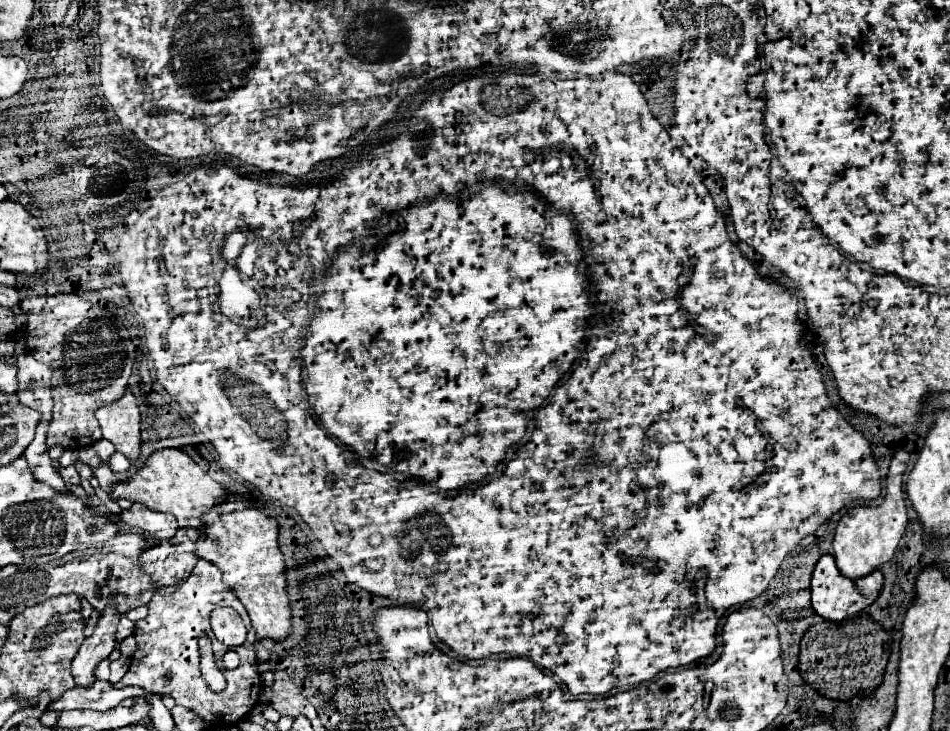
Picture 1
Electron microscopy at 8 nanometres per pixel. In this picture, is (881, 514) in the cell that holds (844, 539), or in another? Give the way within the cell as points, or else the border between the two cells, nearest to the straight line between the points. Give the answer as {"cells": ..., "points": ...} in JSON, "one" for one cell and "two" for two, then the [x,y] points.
{"cells":"one","points":[[865,526]]}

